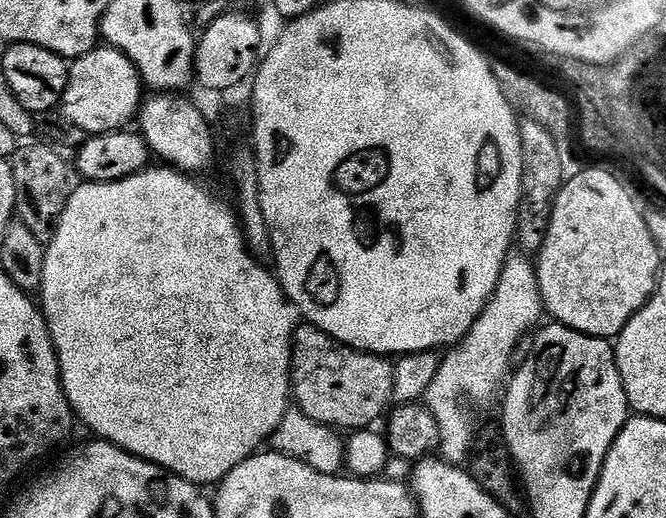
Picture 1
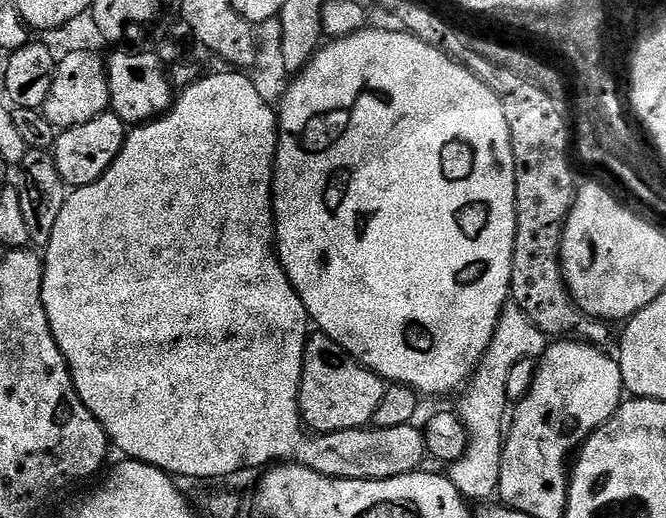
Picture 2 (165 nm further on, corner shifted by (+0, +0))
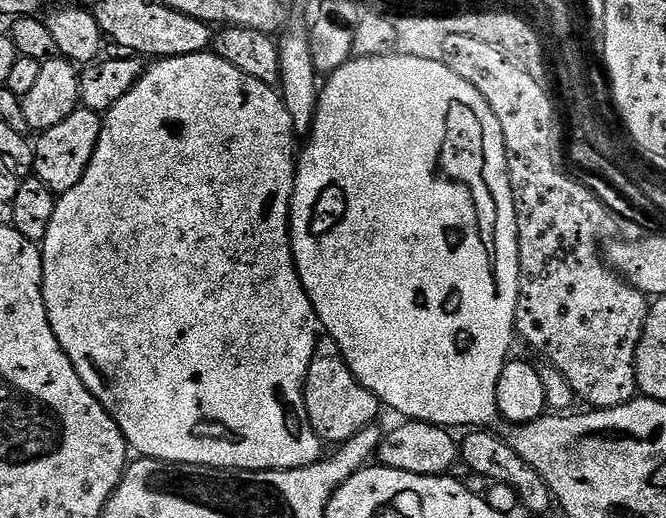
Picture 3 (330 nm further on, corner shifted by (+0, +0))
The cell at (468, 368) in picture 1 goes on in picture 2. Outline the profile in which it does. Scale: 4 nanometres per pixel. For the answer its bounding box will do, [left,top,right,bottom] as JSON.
[446,303,549,502]

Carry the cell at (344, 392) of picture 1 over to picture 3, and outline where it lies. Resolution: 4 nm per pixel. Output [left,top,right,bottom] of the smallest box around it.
[304,334,382,446]

